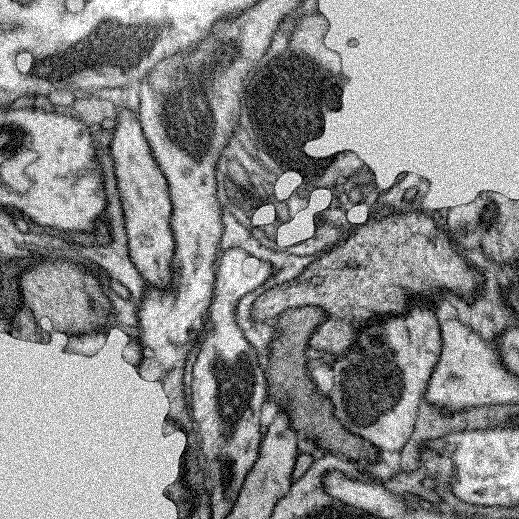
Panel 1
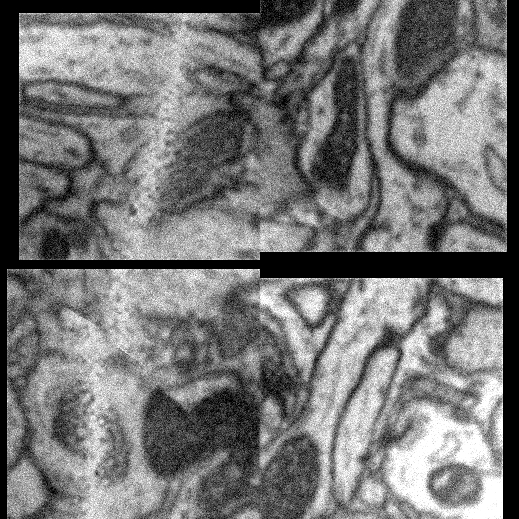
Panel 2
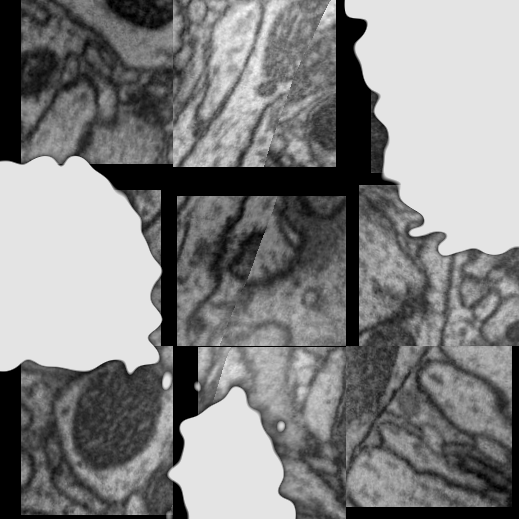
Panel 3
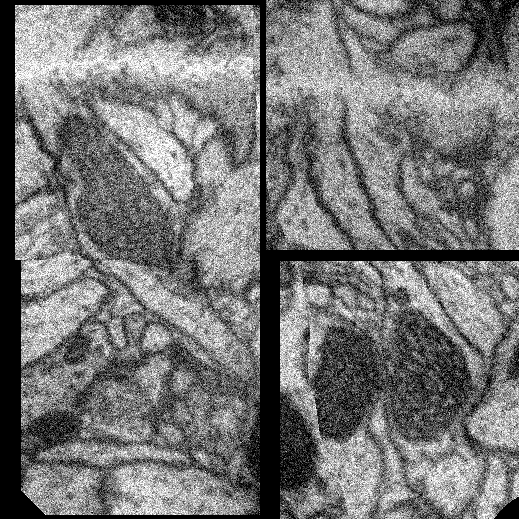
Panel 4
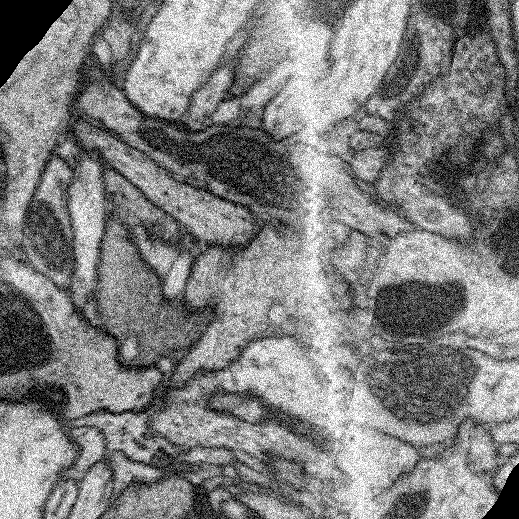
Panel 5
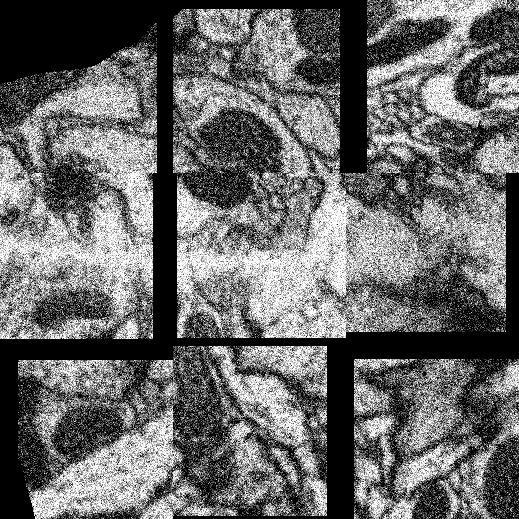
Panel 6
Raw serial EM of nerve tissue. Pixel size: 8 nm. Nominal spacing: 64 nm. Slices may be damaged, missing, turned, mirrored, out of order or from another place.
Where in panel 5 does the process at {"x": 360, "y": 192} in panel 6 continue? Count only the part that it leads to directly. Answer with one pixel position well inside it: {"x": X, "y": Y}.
{"x": 290, "y": 473}

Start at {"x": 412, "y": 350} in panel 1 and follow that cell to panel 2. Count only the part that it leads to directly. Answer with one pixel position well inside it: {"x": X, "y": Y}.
{"x": 187, "y": 156}

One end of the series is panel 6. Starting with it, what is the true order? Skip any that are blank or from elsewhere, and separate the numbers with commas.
6, 5, 4, 3, 2, 1

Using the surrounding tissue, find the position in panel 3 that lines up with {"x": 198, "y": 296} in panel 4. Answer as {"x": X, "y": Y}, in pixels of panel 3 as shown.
{"x": 414, "y": 260}

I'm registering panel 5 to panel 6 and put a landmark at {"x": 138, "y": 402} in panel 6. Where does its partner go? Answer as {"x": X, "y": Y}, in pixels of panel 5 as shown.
{"x": 371, "y": 122}

